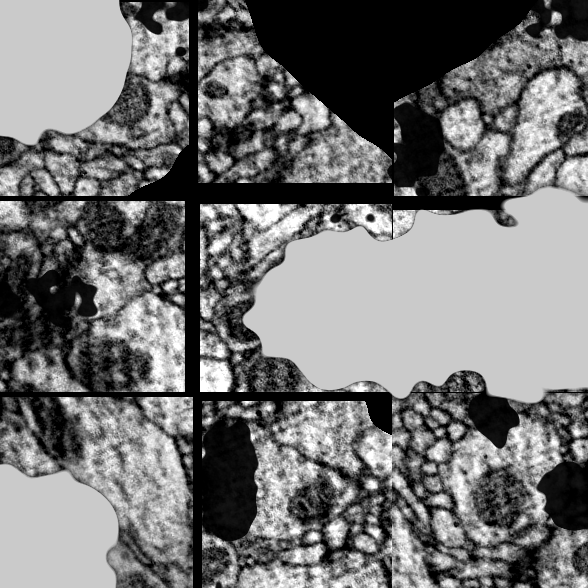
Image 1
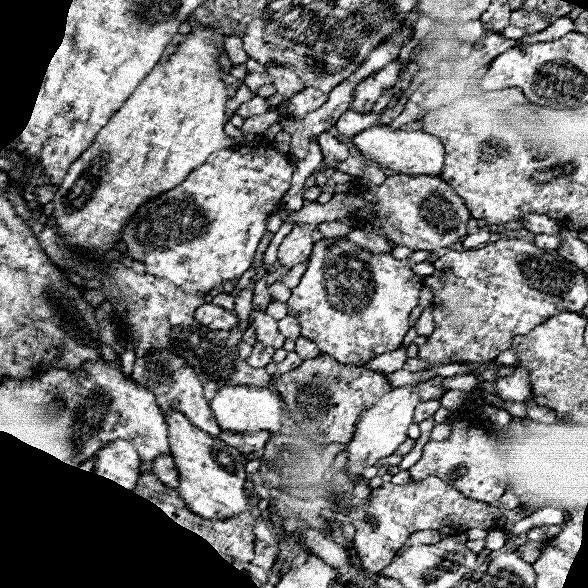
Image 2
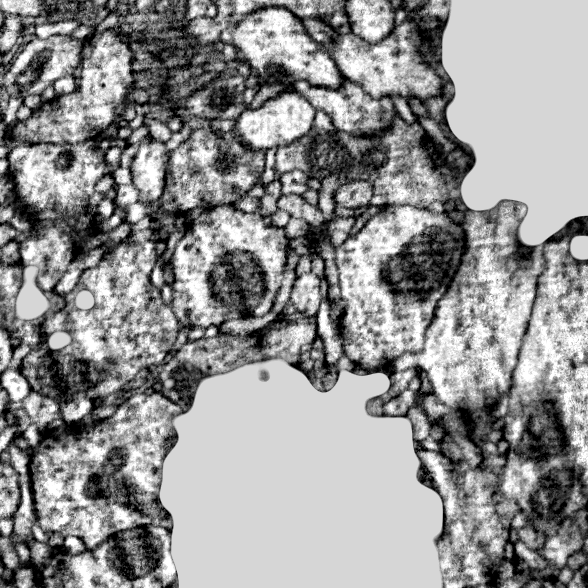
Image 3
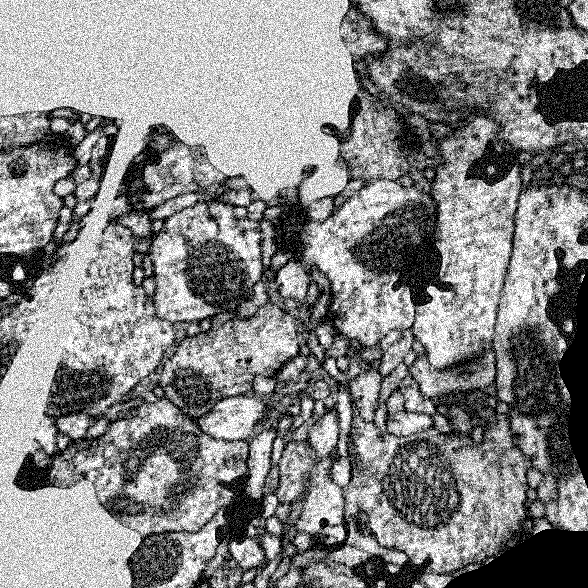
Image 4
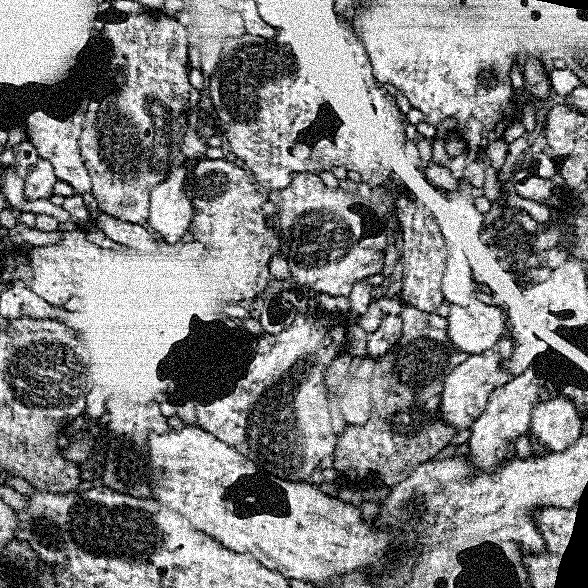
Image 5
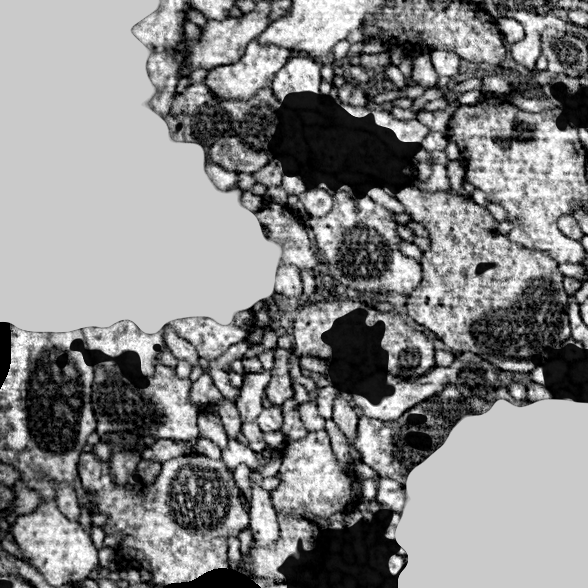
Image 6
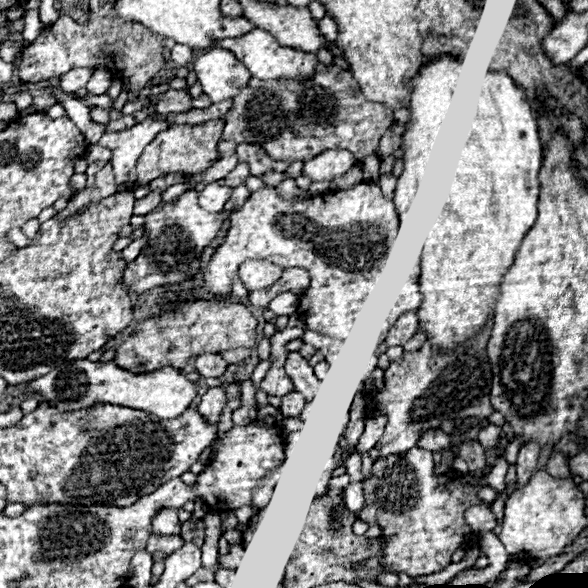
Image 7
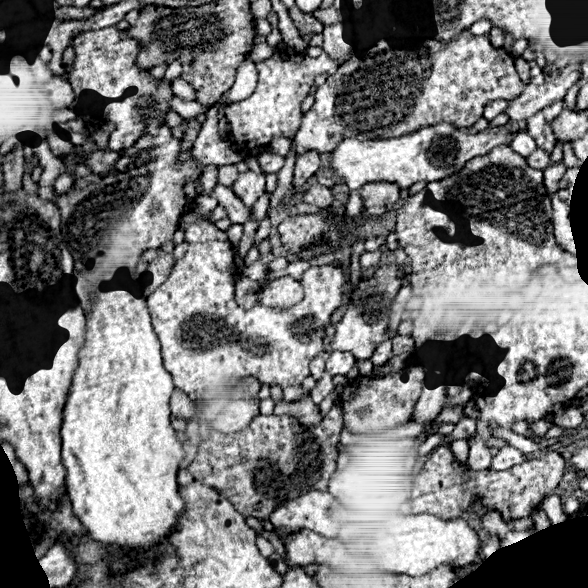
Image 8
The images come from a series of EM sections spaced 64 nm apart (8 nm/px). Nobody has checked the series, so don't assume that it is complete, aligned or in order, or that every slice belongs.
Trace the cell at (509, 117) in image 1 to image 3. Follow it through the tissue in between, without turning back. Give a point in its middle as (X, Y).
(321, 32)

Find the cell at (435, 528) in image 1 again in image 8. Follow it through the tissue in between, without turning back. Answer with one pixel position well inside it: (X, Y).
(284, 291)

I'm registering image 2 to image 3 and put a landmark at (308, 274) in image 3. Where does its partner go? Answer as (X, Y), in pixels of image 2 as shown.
(287, 264)

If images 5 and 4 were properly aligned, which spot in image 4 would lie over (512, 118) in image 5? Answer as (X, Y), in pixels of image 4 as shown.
(44, 132)

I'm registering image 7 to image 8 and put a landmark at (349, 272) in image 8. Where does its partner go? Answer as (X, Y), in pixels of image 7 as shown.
(187, 283)

